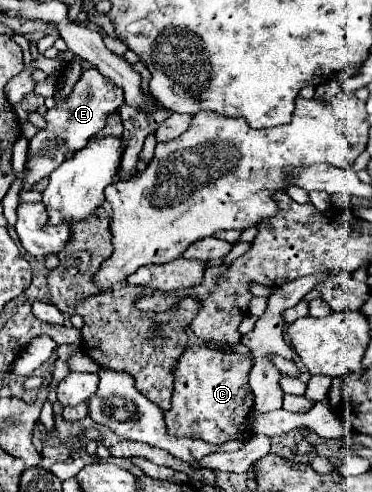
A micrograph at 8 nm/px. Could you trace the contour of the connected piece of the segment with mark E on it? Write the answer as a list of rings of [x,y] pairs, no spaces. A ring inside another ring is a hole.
[[[93,67],[85,69],[79,81],[75,83],[75,89],[71,89],[71,93],[67,95],[67,101],[61,101],[53,109],[47,109],[45,113],[47,125],[29,139],[25,171],[17,175],[23,181],[21,191],[31,191],[35,183],[39,183],[43,177],[49,177],[49,173],[65,161],[67,153],[83,149],[89,137],[99,133],[105,127],[105,119],[111,113],[117,113],[121,105],[123,105],[123,89],[111,85],[111,81],[103,79],[103,75],[99,75],[99,71],[95,71]]]

